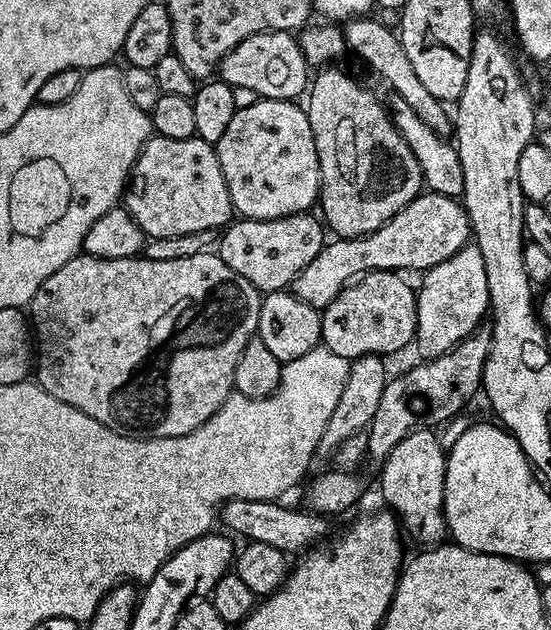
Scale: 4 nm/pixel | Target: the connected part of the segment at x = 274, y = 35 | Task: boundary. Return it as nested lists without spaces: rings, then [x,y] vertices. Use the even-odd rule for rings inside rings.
[[[260,32],[251,38],[243,38],[235,50],[231,50],[223,58],[219,69],[220,79],[232,88],[243,86],[247,90],[255,90],[255,94],[262,100],[292,100],[298,99],[297,95],[304,93],[311,83],[311,65],[305,61],[301,49],[301,41],[291,32]]]

